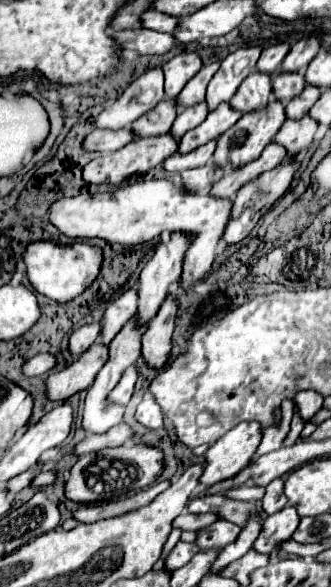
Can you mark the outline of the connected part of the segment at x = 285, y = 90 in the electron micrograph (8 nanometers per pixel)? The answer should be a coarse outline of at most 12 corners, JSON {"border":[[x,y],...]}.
{"border":[[300,72],[274,78],[272,92],[282,104],[304,90]]}

